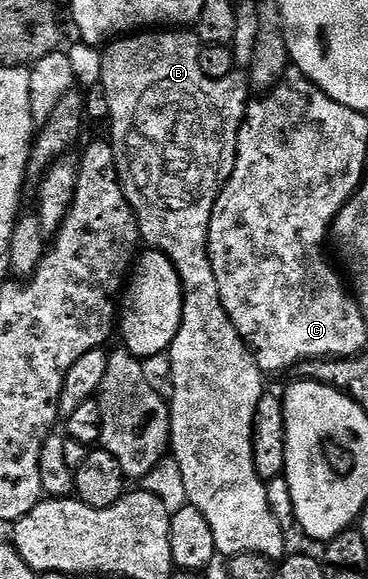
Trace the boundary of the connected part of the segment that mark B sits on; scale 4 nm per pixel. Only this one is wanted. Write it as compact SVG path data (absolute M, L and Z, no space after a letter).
M143 30L138 34L128 34L122 38L116 38L106 45L107 53L103 56L103 84L102 91L106 92L107 100L111 104L111 114L109 125L111 124L111 133L109 139L111 145L115 148L115 163L119 169L119 180L123 183L123 192L130 202L131 208L135 211L135 218L139 222L140 233L145 237L152 249L165 253L175 264L179 271L179 277L183 283L183 324L177 330L177 338L171 344L169 355L172 362L171 383L175 387L175 392L169 399L171 409L171 442L170 451L173 453L173 459L179 464L181 474L184 475L185 490L187 499L192 506L201 510L205 518L210 523L215 538L216 549L223 550L227 548L226 555L233 557L238 552L256 552L265 554L276 562L282 561L288 555L287 536L288 533L281 526L281 522L275 516L275 509L270 502L270 496L267 493L267 484L257 474L255 465L255 415L259 409L261 398L265 394L263 388L263 379L265 373L259 367L254 355L247 343L239 337L239 332L233 326L225 306L221 302L221 294L217 290L217 278L213 274L211 258L207 254L207 239L211 229L211 215L215 209L215 203L219 201L219 196L223 192L223 187L227 185L227 180L233 174L235 169L235 159L239 153L239 127L243 124L244 112L247 111L249 103L249 88L246 83L239 84L235 92L230 88L227 80L214 80L201 70L201 54L204 45L201 43L198 35L191 30Z

